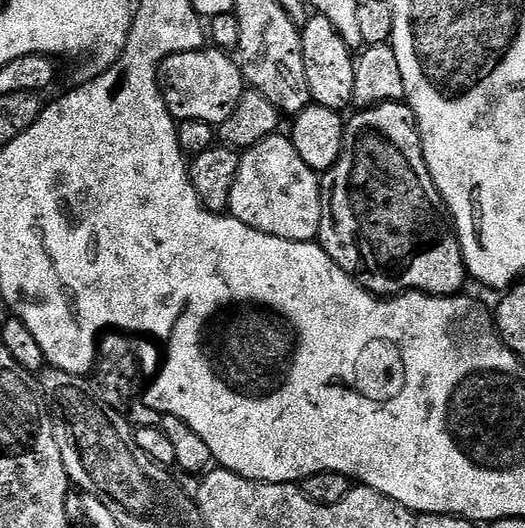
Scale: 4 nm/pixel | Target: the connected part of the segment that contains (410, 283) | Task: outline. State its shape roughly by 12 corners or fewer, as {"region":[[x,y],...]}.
{"region":[[403,101],[323,171],[319,245],[377,296],[468,270]]}

